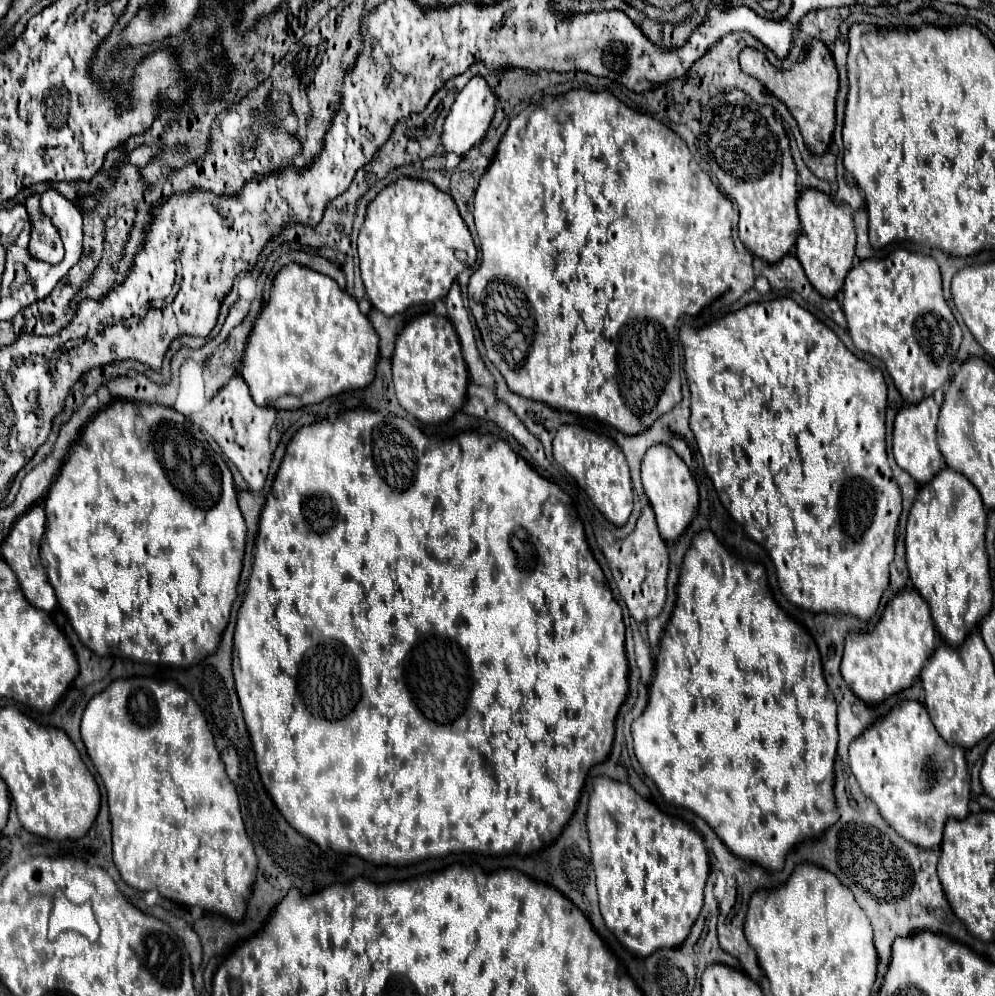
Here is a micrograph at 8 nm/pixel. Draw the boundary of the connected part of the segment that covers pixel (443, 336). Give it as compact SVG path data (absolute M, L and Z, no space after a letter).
M423 314L409 322L397 336L393 352L393 384L399 404L423 424L439 424L453 418L467 400L469 372L463 360L457 332L449 318Z

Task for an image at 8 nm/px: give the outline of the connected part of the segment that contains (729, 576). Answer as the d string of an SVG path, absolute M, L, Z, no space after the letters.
M705 530L699 536L695 536L681 568L677 604L669 620L669 626L661 638L661 650L655 664L655 678L649 690L649 704L645 712L633 722L633 742L643 772L657 784L665 802L685 806L693 810L697 816L701 816L737 858L741 860L749 858L749 862L759 864L765 870L781 870L785 864L785 856L793 846L809 838L811 840L821 838L825 830L831 828L839 818L839 810L833 796L833 784L835 784L833 762L837 752L837 708L833 692L827 688L821 656L817 654L819 650L813 636L777 606L765 578L767 572L761 564L743 562L737 556L729 554L729 550L717 542L713 532Z

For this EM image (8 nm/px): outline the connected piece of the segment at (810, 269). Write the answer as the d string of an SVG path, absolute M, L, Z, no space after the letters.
M803 190L797 200L797 210L801 218L801 236L795 244L797 258L813 288L825 298L835 298L843 288L843 280L851 270L855 258L853 210L849 204L837 204L827 194L817 190Z

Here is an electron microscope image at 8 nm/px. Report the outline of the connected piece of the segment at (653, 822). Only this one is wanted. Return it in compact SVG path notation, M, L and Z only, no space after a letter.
M597 776L589 798L587 830L595 862L599 908L607 928L635 956L649 956L653 950L681 946L703 908L703 890L709 876L709 852L703 836L687 822L663 814L629 784Z

